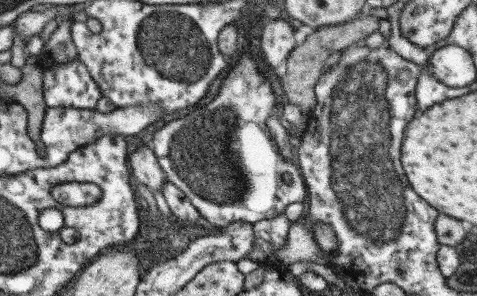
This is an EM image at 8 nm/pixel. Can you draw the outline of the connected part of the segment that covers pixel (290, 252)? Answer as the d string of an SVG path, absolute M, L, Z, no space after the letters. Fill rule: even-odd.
M294 221L288 229L288 239L284 249L278 253L274 253L274 257L278 257L282 263L296 263L300 259L308 259L314 263L328 263L326 259L326 251L318 247L318 243L314 241L312 229L304 223L304 221Z

